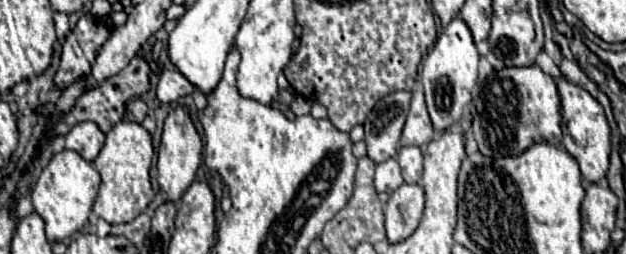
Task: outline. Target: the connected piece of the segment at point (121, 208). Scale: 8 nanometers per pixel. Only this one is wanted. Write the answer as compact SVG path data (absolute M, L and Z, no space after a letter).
M118 122L108 134L106 144L94 160L94 168L102 176L100 192L94 202L94 214L104 218L108 224L124 224L134 220L138 214L146 210L146 206L154 198L154 190L150 186L150 164L152 164L154 148L152 138L146 128L134 122Z

